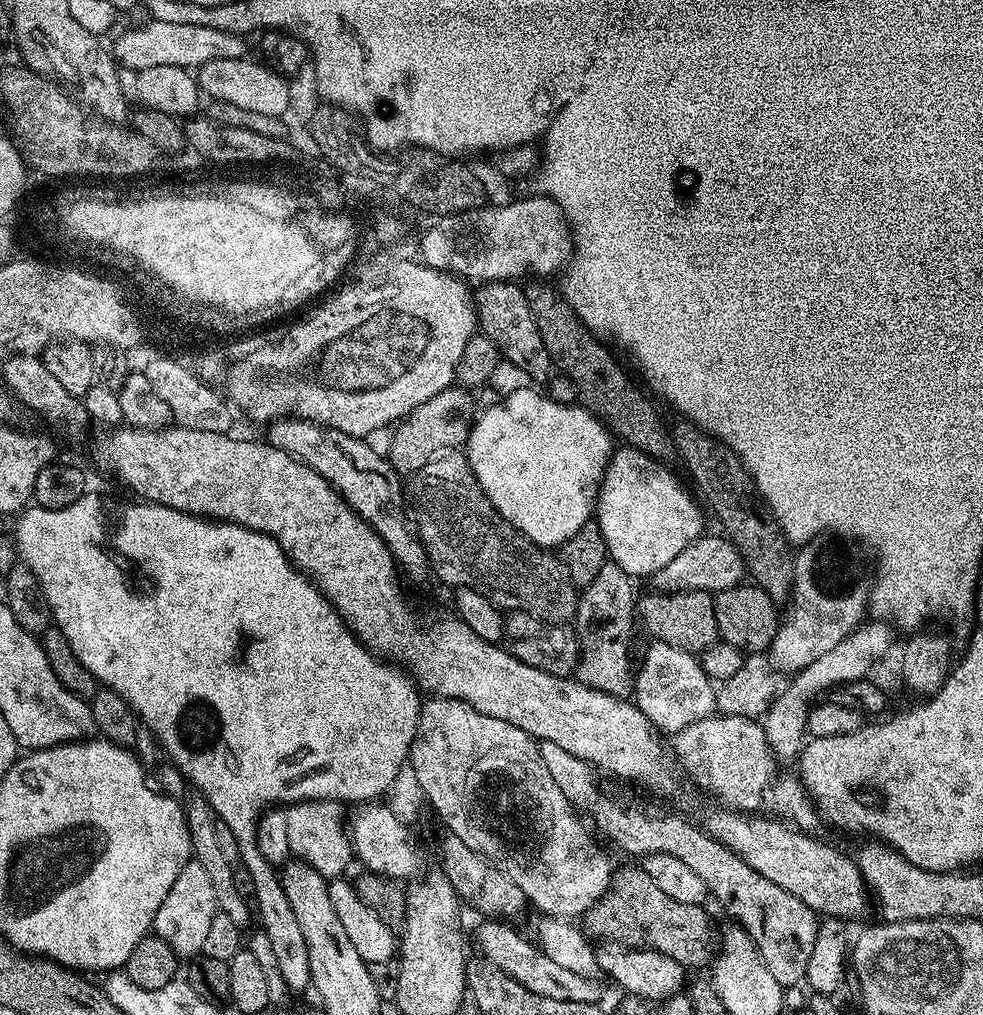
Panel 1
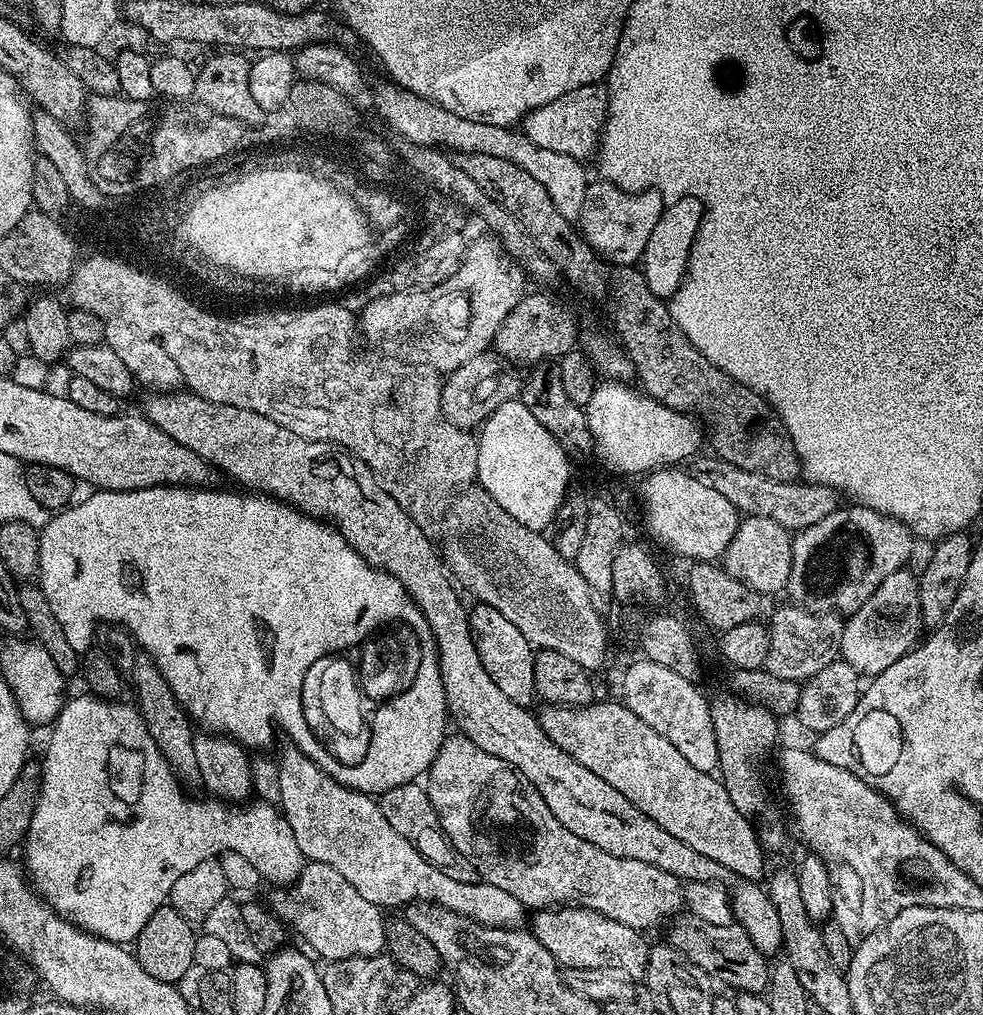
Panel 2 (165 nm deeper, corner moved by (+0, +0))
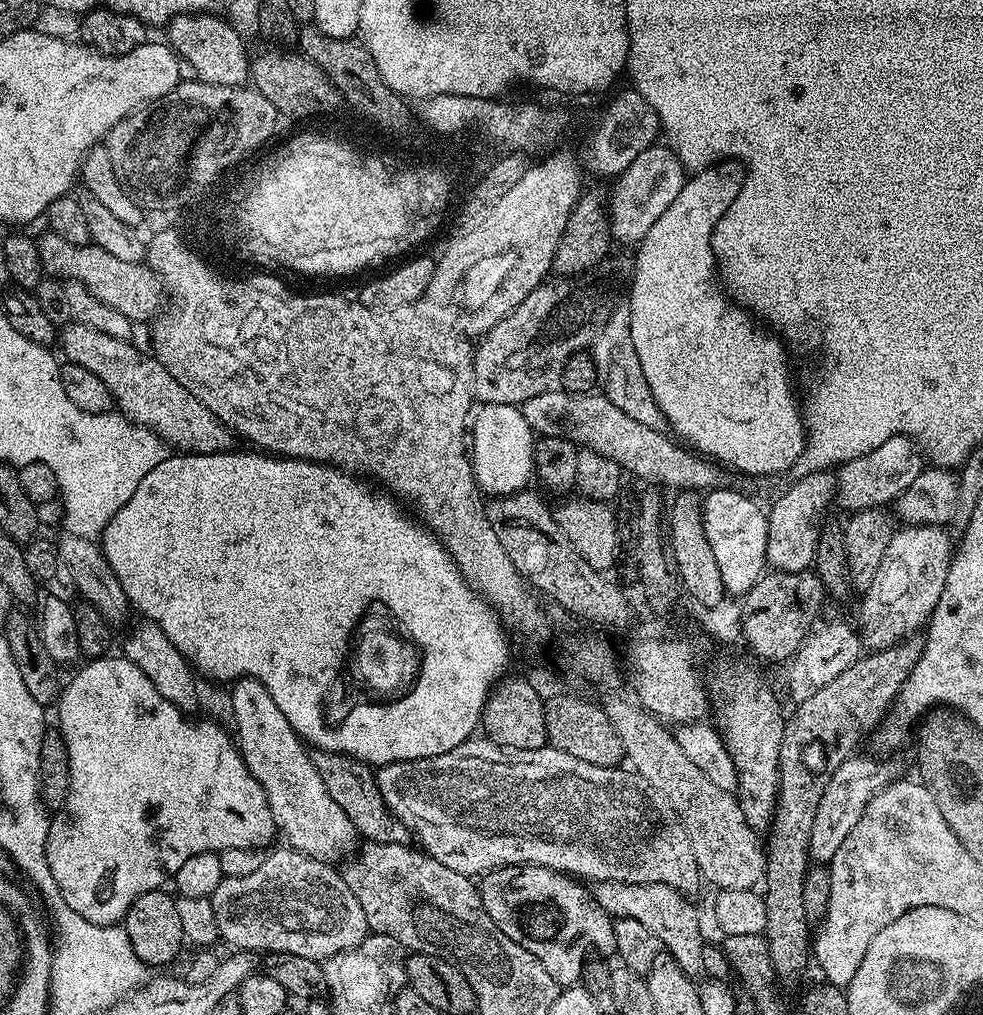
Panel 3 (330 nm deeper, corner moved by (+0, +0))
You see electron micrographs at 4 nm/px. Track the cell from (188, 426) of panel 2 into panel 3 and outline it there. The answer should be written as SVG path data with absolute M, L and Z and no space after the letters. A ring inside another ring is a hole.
M75 322L63 325L62 331L58 336L58 345L64 351L64 360L70 364L81 364L86 366L93 374L98 374L102 382L106 382L106 390L110 390L112 403L118 409L120 415L135 424L141 424L143 428L149 428L154 434L158 434L173 449L179 450L184 454L197 452L198 454L214 454L215 452L227 452L233 447L234 433L231 428L227 428L218 417L211 412L182 382L170 374L157 362L155 355L143 352L140 348L132 345L131 339L110 338L110 334L102 334L102 330L94 330L90 326L82 326Z

